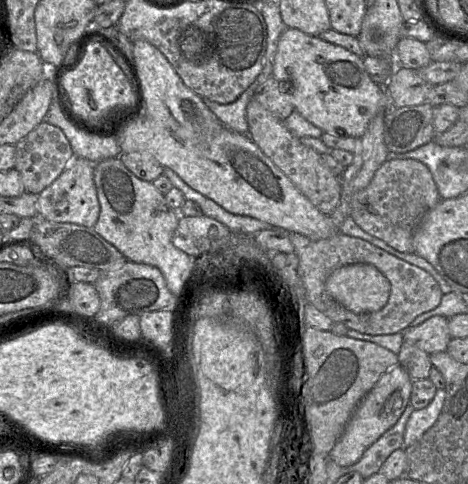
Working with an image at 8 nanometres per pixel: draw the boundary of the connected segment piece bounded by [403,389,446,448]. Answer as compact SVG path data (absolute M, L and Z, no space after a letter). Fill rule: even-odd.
M437 389L430 404L423 409L414 410L410 415L404 432L403 446L415 443L437 421L446 398L445 389Z

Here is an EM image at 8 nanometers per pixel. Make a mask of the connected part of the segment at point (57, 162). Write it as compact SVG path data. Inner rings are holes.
M44 121L16 143L15 148L16 161L14 168L21 176L25 191L35 195L41 193L58 178L74 159L74 152L63 131Z

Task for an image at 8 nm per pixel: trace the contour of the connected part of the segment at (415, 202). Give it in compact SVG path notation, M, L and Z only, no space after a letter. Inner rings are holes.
M414 159L386 160L369 185L356 192L350 203L350 216L366 233L402 253L415 253L413 233L423 217L441 198L428 167Z

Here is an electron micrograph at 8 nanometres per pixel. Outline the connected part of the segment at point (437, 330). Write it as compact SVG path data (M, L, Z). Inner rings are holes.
M439 315L427 319L418 326L409 326L401 333L403 342L414 345L428 354L446 351L451 340L448 319Z

